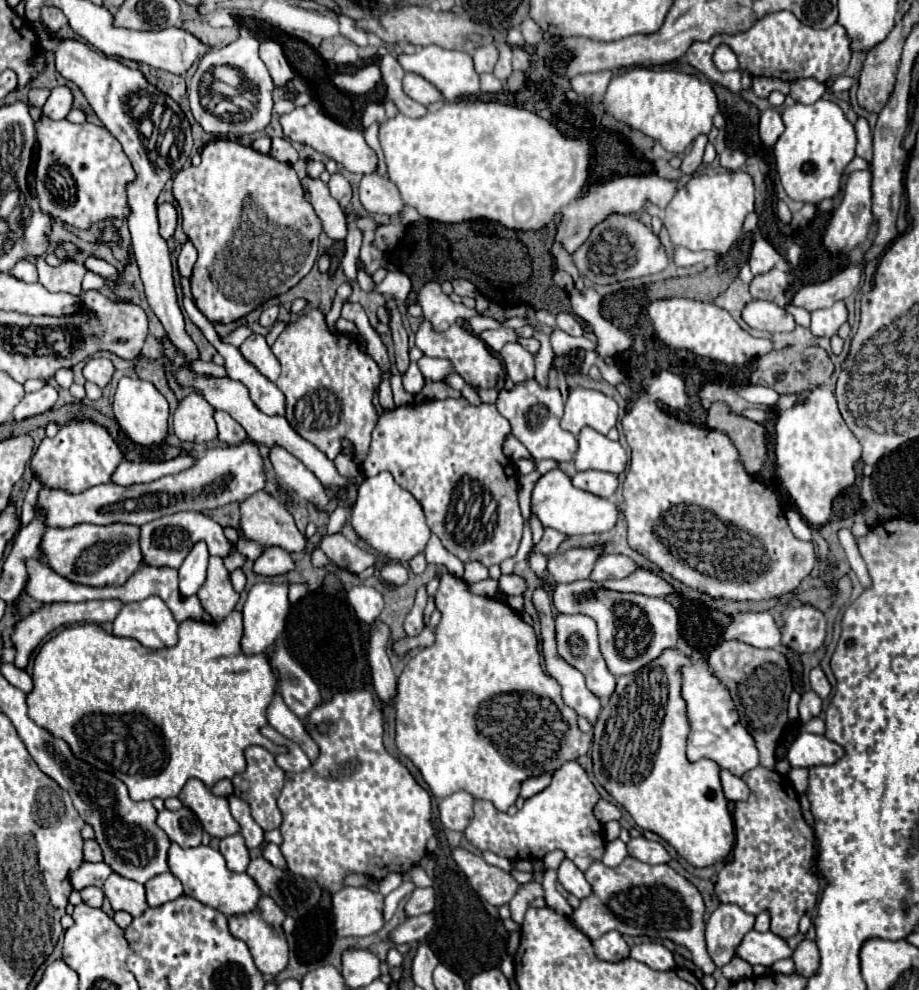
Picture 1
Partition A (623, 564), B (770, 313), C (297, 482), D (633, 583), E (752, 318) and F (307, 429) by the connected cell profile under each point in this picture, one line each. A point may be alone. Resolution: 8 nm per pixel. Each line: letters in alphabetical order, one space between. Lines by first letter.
A
B E
C
D
F

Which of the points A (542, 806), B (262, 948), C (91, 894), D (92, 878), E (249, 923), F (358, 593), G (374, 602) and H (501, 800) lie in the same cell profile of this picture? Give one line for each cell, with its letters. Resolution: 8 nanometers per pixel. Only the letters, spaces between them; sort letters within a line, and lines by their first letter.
A
B E
C
D
F G
H

